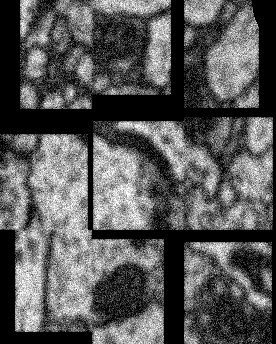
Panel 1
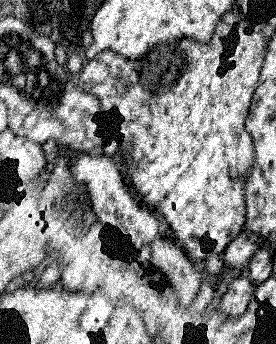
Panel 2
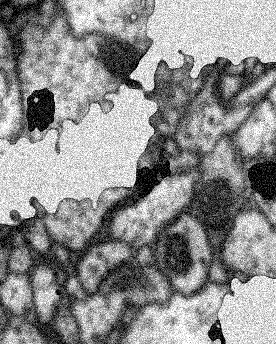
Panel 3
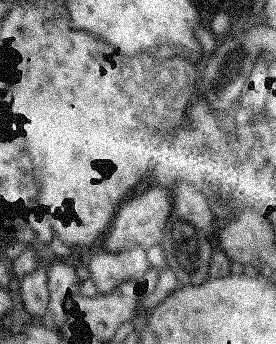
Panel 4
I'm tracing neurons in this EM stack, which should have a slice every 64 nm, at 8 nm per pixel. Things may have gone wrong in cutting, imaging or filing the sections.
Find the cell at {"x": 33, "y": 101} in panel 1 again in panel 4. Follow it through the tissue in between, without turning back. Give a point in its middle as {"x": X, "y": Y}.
{"x": 26, "y": 265}

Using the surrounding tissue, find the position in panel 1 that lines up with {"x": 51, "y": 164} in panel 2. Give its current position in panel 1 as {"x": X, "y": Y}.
{"x": 226, "y": 173}

